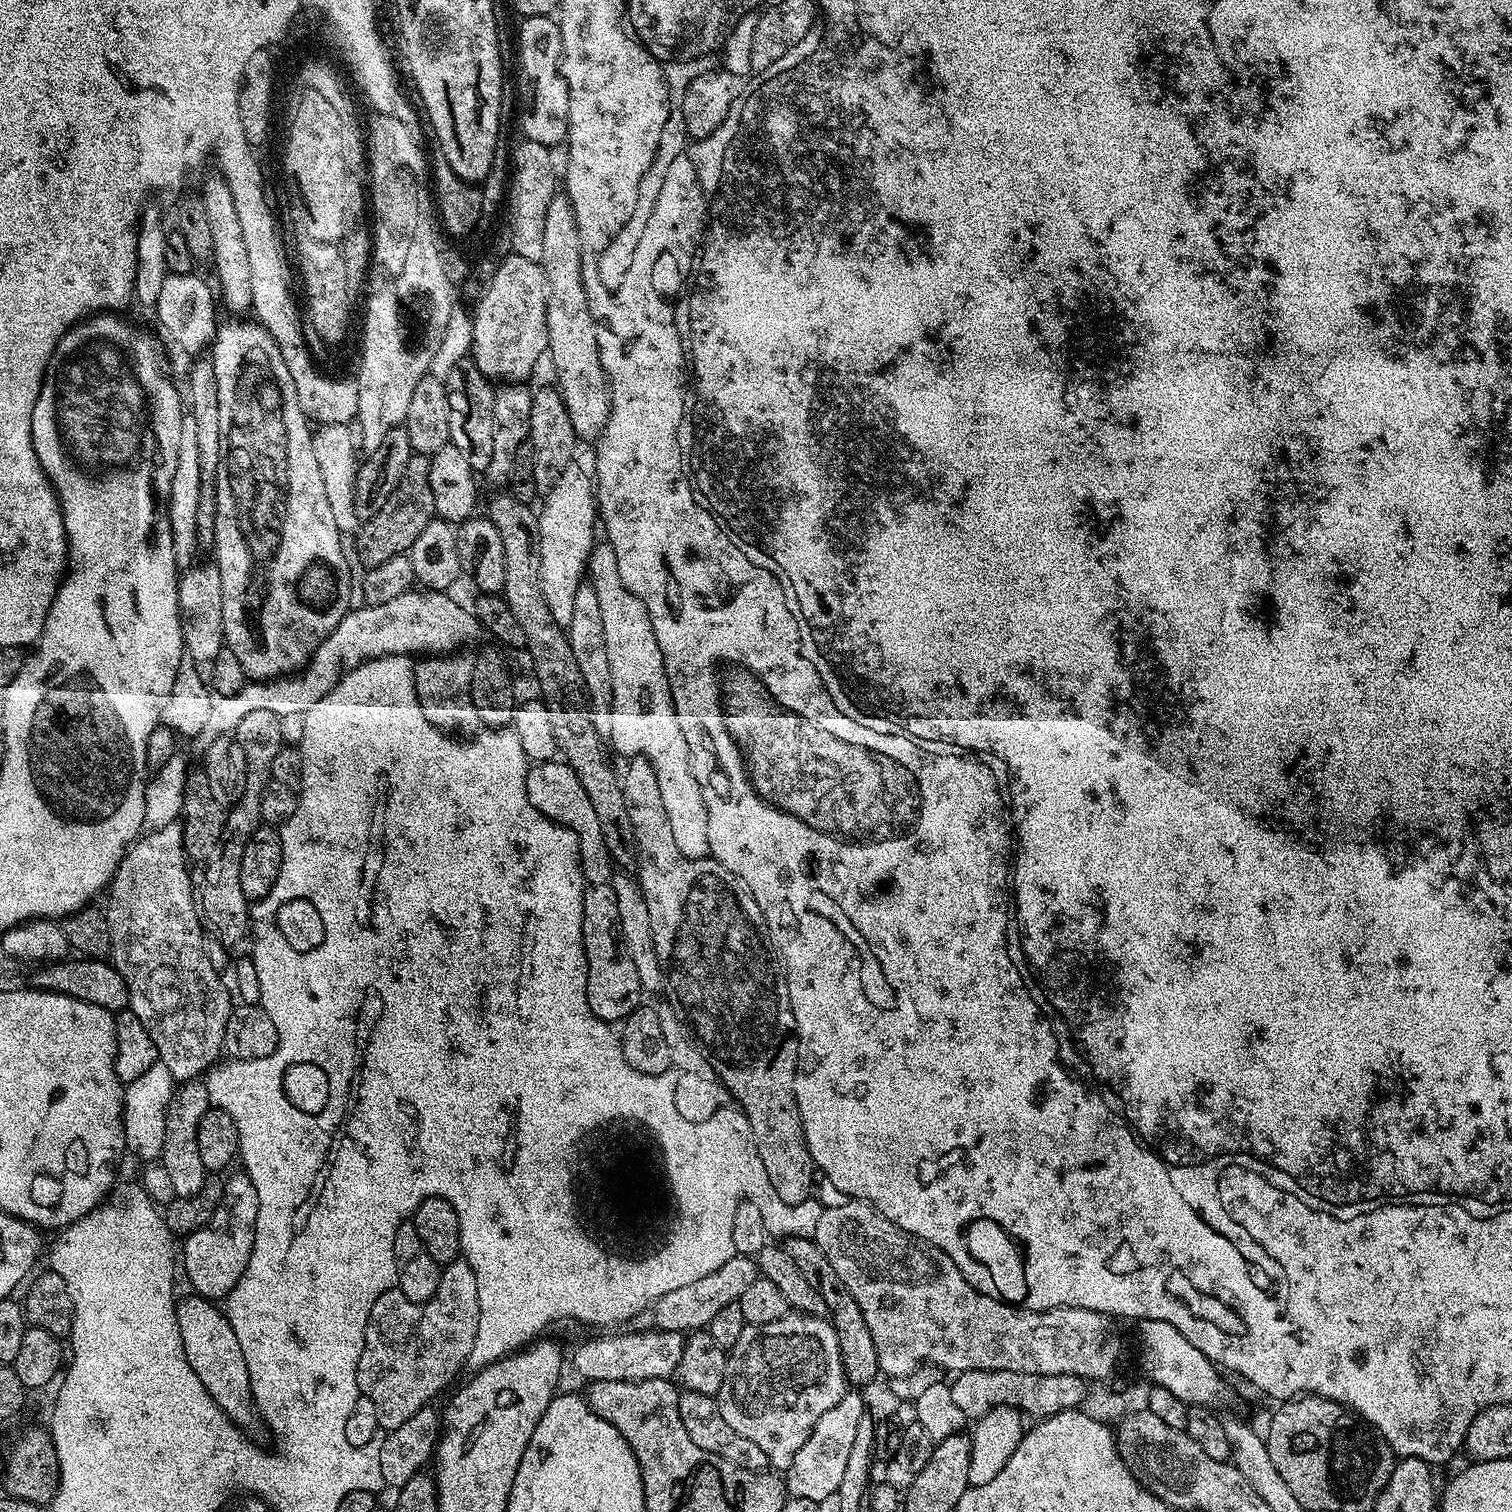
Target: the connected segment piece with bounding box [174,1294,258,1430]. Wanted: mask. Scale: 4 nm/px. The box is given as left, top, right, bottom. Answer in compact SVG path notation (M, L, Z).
M189 1294L181 1304L175 1305L174 1327L180 1333L180 1346L186 1362L190 1362L202 1386L206 1386L210 1398L214 1398L221 1413L230 1417L233 1424L248 1430L258 1420L258 1409L252 1398L246 1354L242 1354L242 1346L238 1346L238 1334L234 1334L234 1326L230 1326L227 1315L216 1308L219 1307L213 1301Z

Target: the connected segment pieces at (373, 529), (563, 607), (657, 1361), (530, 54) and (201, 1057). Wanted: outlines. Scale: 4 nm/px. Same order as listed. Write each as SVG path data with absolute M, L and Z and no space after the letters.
M409 455L406 470L400 475L400 481L394 486L390 498L382 502L380 509L370 519L359 525L355 533L356 552L365 569L378 566L378 562L386 562L386 558L405 555L412 547L414 538L418 538L418 534L422 534L422 530L426 530L436 516L434 494L430 494L428 462L429 457Z
M569 466L562 470L556 479L556 485L547 493L544 500L544 509L539 509L540 521L540 557L542 558L542 594L546 594L546 602L554 614L554 618L562 625L570 622L570 614L574 614L574 594L582 583L584 563L592 552L592 527L598 524L598 505L594 491L594 480L577 466Z
M627 1330L621 1336L602 1336L598 1340L588 1340L576 1348L576 1353L570 1356L570 1364L576 1367L578 1375L584 1382L601 1380L602 1382L626 1382L627 1380L649 1380L650 1378L669 1379L678 1366L678 1358L682 1356L685 1337L678 1332L657 1332L649 1330L638 1332Z
M525 16L519 21L520 37L515 37L514 44L518 49L518 62L520 58L520 90L518 89L518 115L520 114L520 128L523 139L530 142L538 142L542 146L550 149L555 149L556 144L563 145L568 139L568 119L570 118L570 94L566 86L566 78L560 73L560 59L562 58L562 34L560 33L560 25L552 16Z
M175 822L166 825L165 828L157 828L149 831L147 834L141 835L129 847L128 851L124 853L124 856L120 859L120 864L116 867L115 874L112 875L112 883L106 892L106 897L108 896L106 915L108 917L108 925L110 926L110 938L112 939L110 962L122 974L122 978L126 982L130 1011L139 1018L142 1026L146 1026L150 1038L154 1038L158 1060L164 1063L166 1068L170 1070L170 1074L176 1082L183 1082L185 1080L194 1080L203 1077L208 1069L213 1067L221 1059L227 1032L227 1020L231 1016L234 1000L232 996L232 1000L228 997L228 992L224 989L223 982L220 981L220 972L212 965L212 960L208 957L207 950L204 949L204 932L200 929L202 916L198 911L197 901L194 899L194 888L192 892L192 876L188 873L188 863L190 863L190 860L184 851L183 827Z

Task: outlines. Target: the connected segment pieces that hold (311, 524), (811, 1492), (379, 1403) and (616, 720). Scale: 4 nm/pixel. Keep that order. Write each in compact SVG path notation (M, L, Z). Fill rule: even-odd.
M228 318L228 320L219 325L215 332L215 337L211 341L212 353L210 359L212 369L214 370L214 378L218 386L218 434L220 435L220 461L218 462L218 470L216 471L216 543L214 545L214 562L218 566L218 570L222 574L222 626L224 627L224 643L227 648L234 650L234 654L238 657L238 662L242 662L242 670L245 677L251 678L256 682L267 682L277 678L287 677L289 674L299 673L300 669L308 663L313 652L316 651L321 640L325 640L333 630L338 626L338 622L342 622L342 618L353 607L352 588L354 592L354 580L352 584L352 568L348 565L348 556L344 553L344 544L340 527L334 522L334 514L330 511L330 502L326 498L326 486L322 483L322 470L318 470L318 458L314 458L314 442L312 441L313 429L310 427L310 421L305 416L302 406L298 402L298 394L294 390L294 378L290 378L290 370L286 370L286 362L282 362L282 354L278 350L278 346L274 342L274 338L269 334L267 327L263 323L251 324L250 321L244 320L248 318Z
M845 1391L838 1406L826 1410L826 1414L822 1414L822 1418L814 1422L814 1430L810 1438L806 1438L806 1446L802 1446L802 1450L794 1454L794 1462L786 1470L786 1492L789 1497L810 1498L819 1502L837 1495L850 1450L853 1449L858 1422L866 1413L864 1400L856 1392L859 1391Z
M463 1258L447 1265L438 1282L438 1290L424 1304L415 1304L393 1290L382 1294L370 1310L370 1318L364 1331L364 1349L358 1358L356 1381L360 1395L374 1402L374 1414L378 1414L380 1428L392 1432L406 1418L418 1414L418 1410L429 1407L432 1399L451 1382L460 1367L465 1367L470 1350L474 1350L474 1334L478 1334L478 1284L472 1267Z
M601 542L593 550L588 560L588 572L596 585L598 606L602 606L606 654L610 658L611 743L629 752L629 757L650 761L658 774L658 787L662 789L662 802L666 805L666 818L670 818L670 830L674 830L674 843L686 858L705 859L710 853L710 822L706 802L692 773L688 743L672 704L662 650L658 650L658 638L654 638L646 606L620 581L618 558L611 544Z

